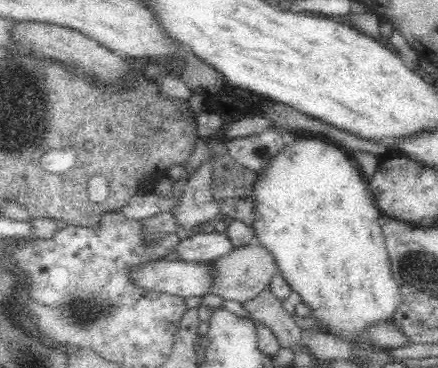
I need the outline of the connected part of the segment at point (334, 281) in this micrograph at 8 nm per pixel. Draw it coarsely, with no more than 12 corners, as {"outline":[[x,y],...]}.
{"outline":[[297,136],[255,171],[256,242],[315,318],[393,316],[359,164]]}

